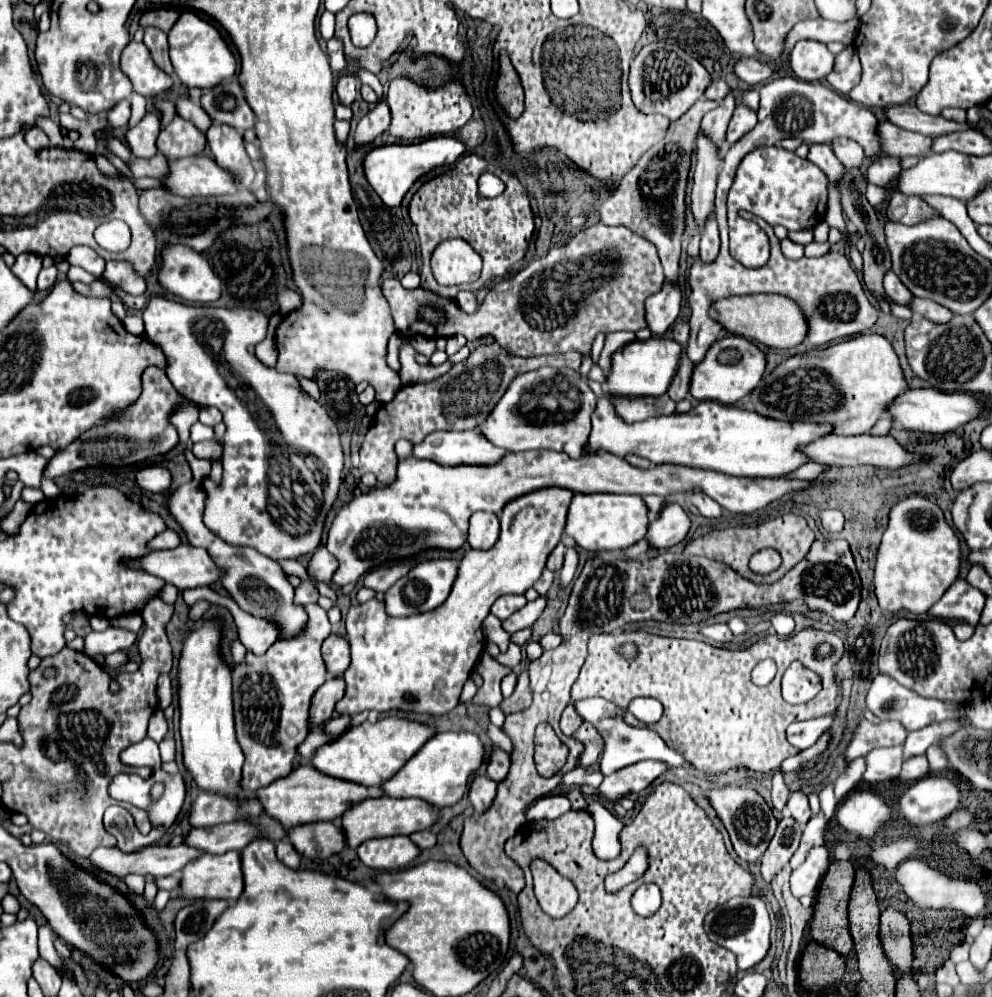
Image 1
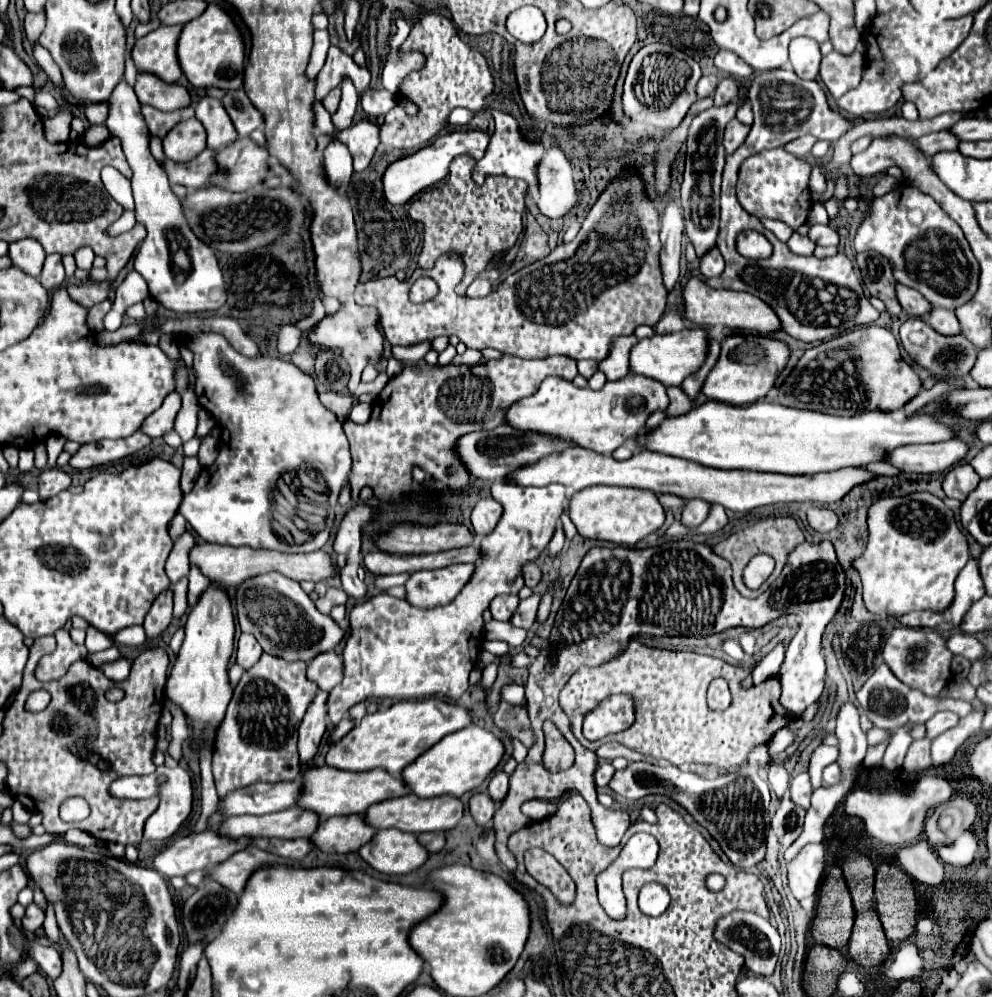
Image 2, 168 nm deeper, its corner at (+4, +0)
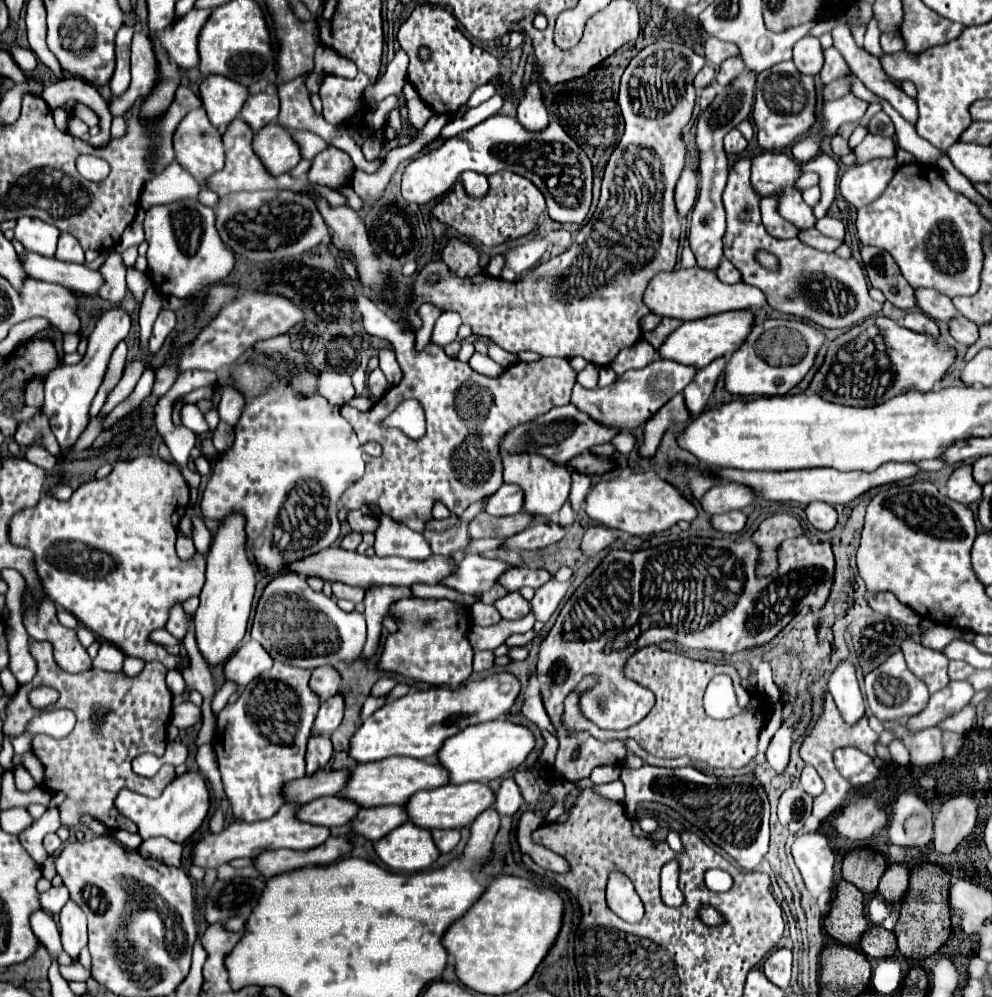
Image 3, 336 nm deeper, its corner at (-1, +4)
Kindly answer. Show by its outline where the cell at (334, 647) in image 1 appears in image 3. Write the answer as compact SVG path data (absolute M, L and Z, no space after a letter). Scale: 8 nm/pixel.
M317 667L311 675L309 687L321 701L327 701L339 693L341 675L333 667Z

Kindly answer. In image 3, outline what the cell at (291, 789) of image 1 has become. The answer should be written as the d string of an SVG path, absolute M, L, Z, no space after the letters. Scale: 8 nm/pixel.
M389 757L373 763L359 763L351 771L351 779L347 781L345 789L339 795L355 803L361 803L361 807L379 807L379 805L405 807L413 793L423 789L437 789L447 783L449 783L449 773L439 763L427 763L409 757Z

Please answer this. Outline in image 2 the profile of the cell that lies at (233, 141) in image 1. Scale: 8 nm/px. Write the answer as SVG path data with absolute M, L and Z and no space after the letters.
M202 97L196 105L196 119L204 125L208 133L208 149L218 151L228 147L238 139L236 129L232 127L232 121L228 119L228 113L224 111L222 103L212 97Z

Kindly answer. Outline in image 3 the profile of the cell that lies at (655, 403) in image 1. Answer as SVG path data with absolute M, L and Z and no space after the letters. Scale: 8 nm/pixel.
M653 359L653 363L649 363L643 369L627 371L609 387L583 389L579 383L575 383L571 403L577 405L583 413L589 413L593 419L597 419L603 425L617 427L621 431L629 431L633 427L641 427L673 395L681 393L685 389L685 385L691 383L695 373L697 373L695 367L685 367L683 363L671 363L671 359Z

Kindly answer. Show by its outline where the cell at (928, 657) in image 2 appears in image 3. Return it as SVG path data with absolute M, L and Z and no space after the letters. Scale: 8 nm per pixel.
M905 639L901 645L901 651L905 655L907 667L927 685L929 693L941 691L949 683L949 677L947 677L949 659L941 651L927 649L913 639Z

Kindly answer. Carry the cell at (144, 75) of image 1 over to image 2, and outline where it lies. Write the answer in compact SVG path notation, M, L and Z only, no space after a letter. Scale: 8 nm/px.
M160 25L156 31L138 39L130 51L136 71L148 71L166 83L176 83L182 77L182 69L176 57L176 41L180 35L178 25Z

